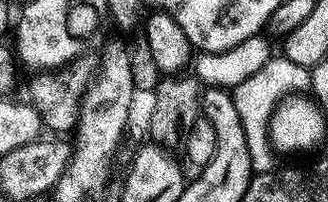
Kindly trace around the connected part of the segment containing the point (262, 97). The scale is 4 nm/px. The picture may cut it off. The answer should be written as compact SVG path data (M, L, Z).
M271 57L256 73L251 74L237 87L231 88L234 109L238 109L242 133L246 133L246 149L250 149L253 164L260 165L263 159L273 158L272 143L268 140L268 125L277 104L288 94L307 88L309 83L309 68L294 65L294 61L283 57Z

